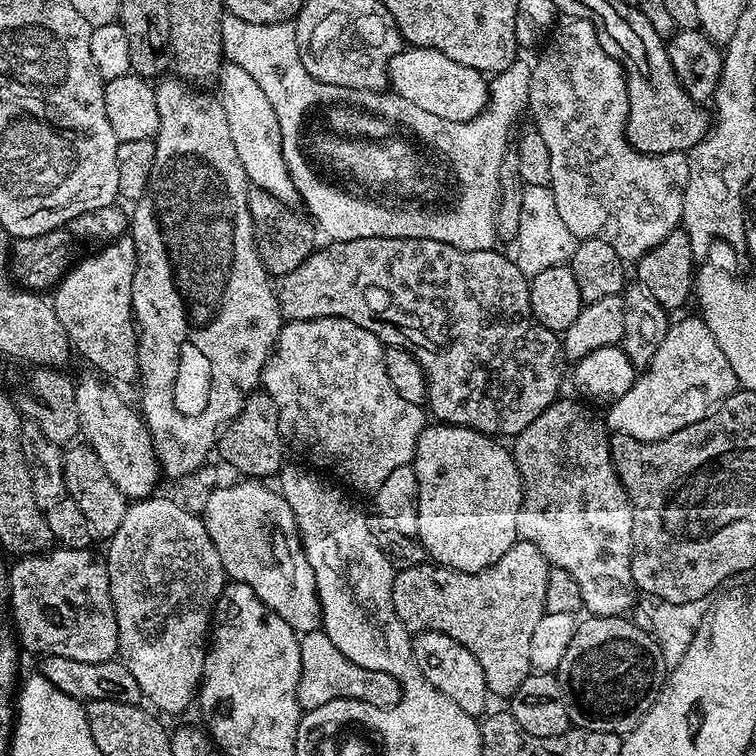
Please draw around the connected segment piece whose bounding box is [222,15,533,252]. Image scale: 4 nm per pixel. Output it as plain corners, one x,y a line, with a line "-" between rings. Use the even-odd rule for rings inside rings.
225,15
222,21
222,42
224,43
224,55
231,63
242,66
258,86
262,86
262,94
270,98
270,106
274,106
274,114
278,118
278,126
282,130
282,158
286,158
286,170
296,187
296,194
299,201
306,209
307,215
314,221
315,227
321,233
328,235
329,241
350,242
358,238
430,238
438,242
446,242
455,248
461,248
467,252
474,250
486,250
493,247
490,242
490,232
496,232
496,224
490,224
490,216
484,212
484,200
490,196
484,190
498,190
500,187
500,167
504,161
505,152
509,151
508,131
512,128
512,123
516,120
516,115
528,102
528,91
530,90
530,78
532,77
531,59
517,58
509,68
495,73
491,77
488,90
488,105
480,111
478,116
463,120
462,122
450,122
450,118
437,118
435,114
430,114
426,110
421,110
419,106
414,106
414,102
406,102
406,98
400,96
400,120
404,124
411,125
420,135
427,136
437,143
437,147
444,148
452,160
456,160
456,168
460,168
460,180
464,180
464,204
456,208
456,212
448,212
448,216
404,216
404,212
380,212
380,208
371,208
368,204
356,204
348,200
345,194
336,194
335,190
329,190
325,184
318,186
318,182
311,173
304,168
303,160
300,158
299,149
295,149
293,142
292,127
298,125
302,114
305,113
308,105
313,105
315,101
328,101
333,93
333,88
328,84
318,82
302,66
300,51
296,45
296,25
292,22
283,24
247,24
237,18
237,16

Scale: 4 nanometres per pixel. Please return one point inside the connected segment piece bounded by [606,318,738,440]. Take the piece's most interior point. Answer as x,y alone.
688,377

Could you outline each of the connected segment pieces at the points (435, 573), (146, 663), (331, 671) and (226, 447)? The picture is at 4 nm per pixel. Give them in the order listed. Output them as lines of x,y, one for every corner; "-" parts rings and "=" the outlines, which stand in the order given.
517,539
516,544
510,546
510,550
506,550
506,554
502,554
502,558
498,558
498,562
494,562
494,566
490,566
481,572
459,572
453,568
439,567
432,562
425,562
413,568
402,568
397,571
394,578
394,590
392,591
394,610
398,614
400,621
408,627
409,633
441,632
450,638
454,638
454,642
462,642
462,646
466,646
466,650
470,650
470,654
474,654
474,658
478,658
478,666
482,666
482,674
486,674
486,686
489,693
493,697
504,696
504,698
511,698
514,690
518,690
518,686
522,686
522,682
533,671
530,662
530,641
538,622
545,614
544,603
546,602
549,567
548,559
542,554
542,550
538,550
538,546
534,546
529,540
=
153,494
129,503
122,526
118,526
118,530
107,541
106,563
110,598
118,622
119,659
128,667
130,674
134,674
141,697
145,701
149,700
147,703
157,713
165,714
184,712
191,704
193,707
197,699
216,599
222,594
226,577
222,558
218,558
218,550
214,550
210,542
203,519
160,495
=
322,630
300,636
302,674
298,678
298,702
301,709
314,710
336,700
357,700
379,708
393,708
400,700
400,683
382,670
366,670
358,662
350,662
=
257,390
246,398
242,410
224,425
218,436
218,453
232,468
237,468
244,478
275,477
285,463
286,445
280,438
278,410
274,398
263,390

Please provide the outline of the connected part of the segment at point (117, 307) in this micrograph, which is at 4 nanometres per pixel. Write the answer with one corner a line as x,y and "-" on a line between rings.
125,234
112,243
105,243
93,256
85,258
81,264
73,263
69,271
60,277
55,285
56,297
51,297
52,308
56,311
58,320
65,327
71,341
71,347
81,352
101,377
109,381
132,380
138,376
136,367
136,321
132,318
132,283
136,269
136,251
131,235

